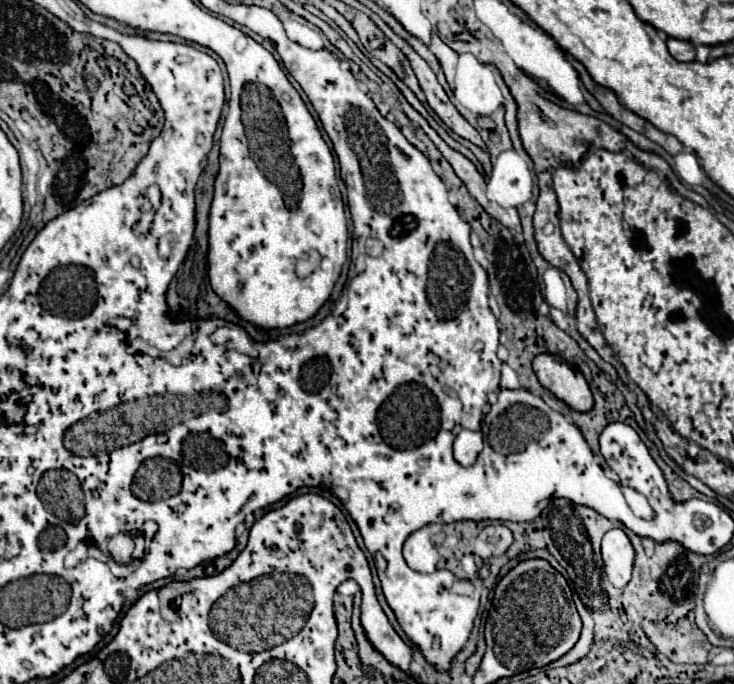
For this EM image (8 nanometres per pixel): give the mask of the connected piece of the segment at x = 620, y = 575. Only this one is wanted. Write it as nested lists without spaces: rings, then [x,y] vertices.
[[[610,529],[602,539],[604,571],[614,587],[624,587],[632,577],[634,547],[622,529]]]

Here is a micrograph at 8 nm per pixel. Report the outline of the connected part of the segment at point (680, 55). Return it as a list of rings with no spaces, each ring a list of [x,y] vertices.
[[[668,39],[666,41],[668,45],[668,51],[670,55],[676,59],[676,61],[694,61],[696,59],[696,51],[694,51],[694,45],[690,41],[682,41],[682,39]]]

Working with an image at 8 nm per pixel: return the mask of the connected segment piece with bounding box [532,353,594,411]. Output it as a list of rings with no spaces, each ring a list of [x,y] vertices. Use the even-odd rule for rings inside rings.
[[[540,353],[532,361],[534,373],[542,387],[552,391],[558,399],[568,403],[576,411],[588,411],[594,405],[590,387],[584,375],[570,367],[568,363],[560,361],[556,355]]]

